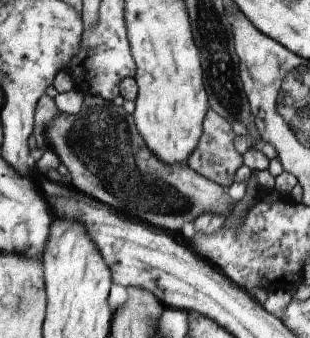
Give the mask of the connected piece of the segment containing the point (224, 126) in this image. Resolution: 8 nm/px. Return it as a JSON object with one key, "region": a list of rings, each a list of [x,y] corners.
{"region":[[[210,107],[204,121],[204,135],[186,165],[228,188],[236,170],[243,165],[242,155],[234,146],[235,136],[231,122]]]}

